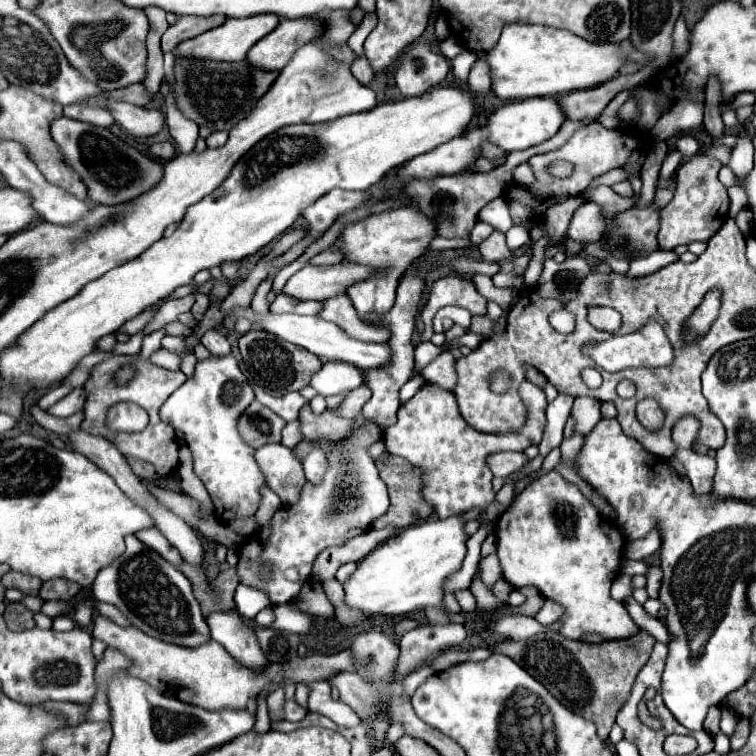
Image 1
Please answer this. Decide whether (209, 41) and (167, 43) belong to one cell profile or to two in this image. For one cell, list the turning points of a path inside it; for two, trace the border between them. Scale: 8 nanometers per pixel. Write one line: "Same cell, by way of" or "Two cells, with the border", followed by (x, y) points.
Two cells, with the border (175, 51), (178, 44), (190, 40), (190, 38), (200, 36), (204, 32), (209, 32), (212, 28), (221, 26), (228, 18)

